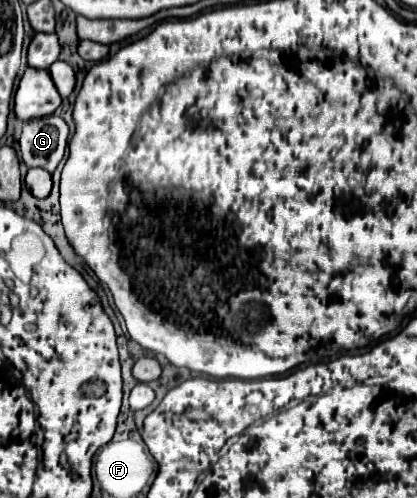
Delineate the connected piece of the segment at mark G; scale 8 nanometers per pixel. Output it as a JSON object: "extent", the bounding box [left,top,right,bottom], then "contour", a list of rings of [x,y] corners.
{"extent":[20,114,68,174],"contour":[[[52,114],[26,122],[20,136],[20,154],[28,168],[44,168],[50,174],[60,164],[68,144],[68,124]]]}

